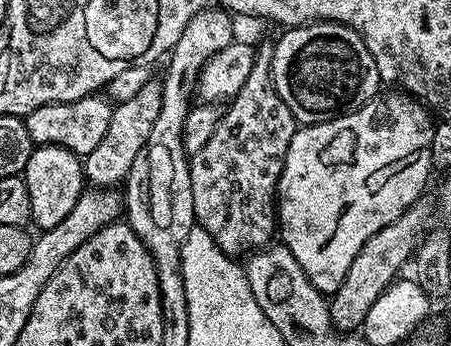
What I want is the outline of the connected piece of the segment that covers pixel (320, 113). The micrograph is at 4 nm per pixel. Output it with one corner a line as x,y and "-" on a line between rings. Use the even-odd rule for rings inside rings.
312,22
310,26
284,29
274,43
273,80
281,100
293,112
296,123
328,122
365,105
381,90
377,64
365,48
365,40
353,28
336,22

